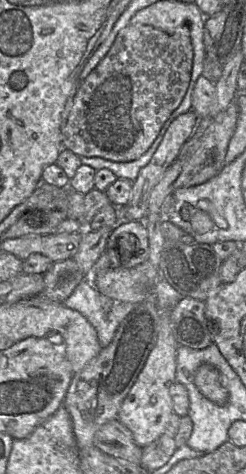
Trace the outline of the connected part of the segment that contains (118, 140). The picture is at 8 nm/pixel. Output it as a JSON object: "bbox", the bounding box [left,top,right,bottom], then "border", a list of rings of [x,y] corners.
{"bbox":[61,24,194,162],"border":[[[128,24],[119,31],[108,53],[81,83],[66,125],[61,132],[62,149],[66,148],[79,157],[101,157],[114,162],[129,162],[140,158],[150,148],[164,123],[182,102],[191,79],[193,57],[194,51],[188,26],[181,26],[173,34],[169,34],[150,25]]]}

